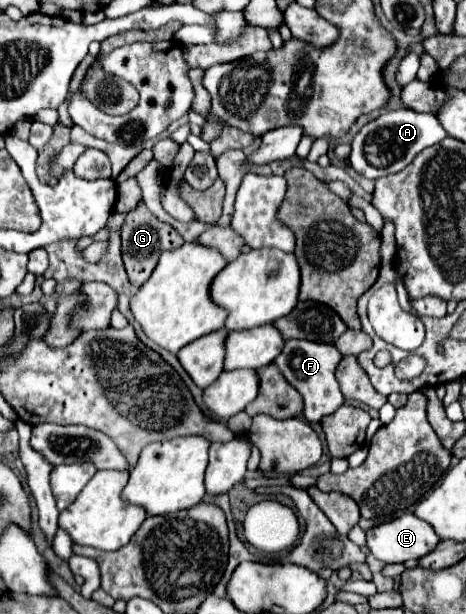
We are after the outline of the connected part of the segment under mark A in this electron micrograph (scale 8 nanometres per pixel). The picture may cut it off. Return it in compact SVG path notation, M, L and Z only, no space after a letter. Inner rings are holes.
M412 109L386 111L380 117L366 123L356 133L356 137L352 139L352 151L348 161L352 169L362 177L380 179L406 169L422 149L438 143L444 137L446 137L446 131L442 131L440 121L432 113L418 113Z

